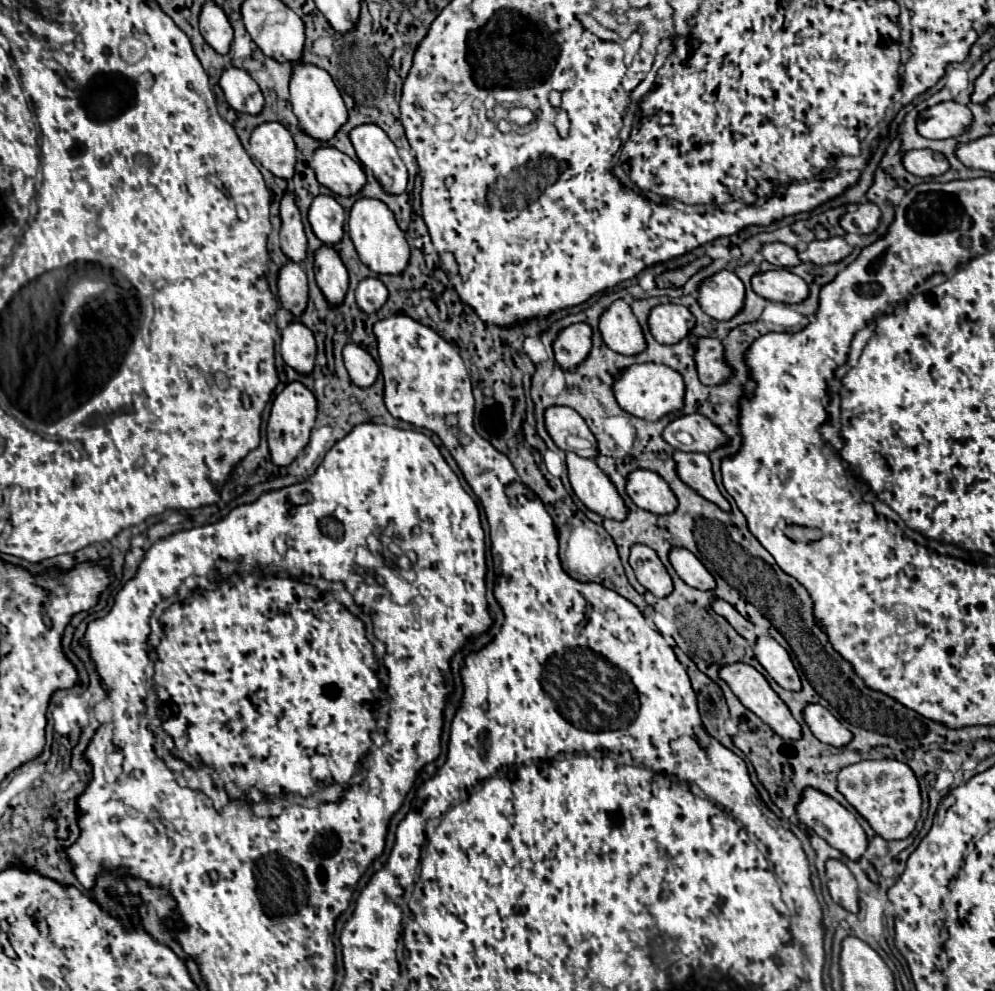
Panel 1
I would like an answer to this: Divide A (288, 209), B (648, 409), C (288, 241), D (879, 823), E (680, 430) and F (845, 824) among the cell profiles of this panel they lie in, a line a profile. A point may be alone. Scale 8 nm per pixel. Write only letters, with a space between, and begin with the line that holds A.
A C
B
D
E
F

